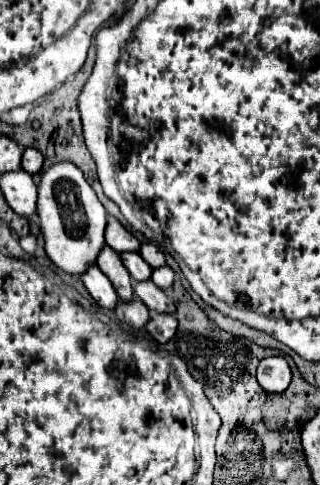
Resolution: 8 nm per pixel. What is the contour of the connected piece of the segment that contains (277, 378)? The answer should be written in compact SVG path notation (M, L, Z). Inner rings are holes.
M265 358L257 368L257 380L267 392L283 392L291 382L291 368L285 358Z

